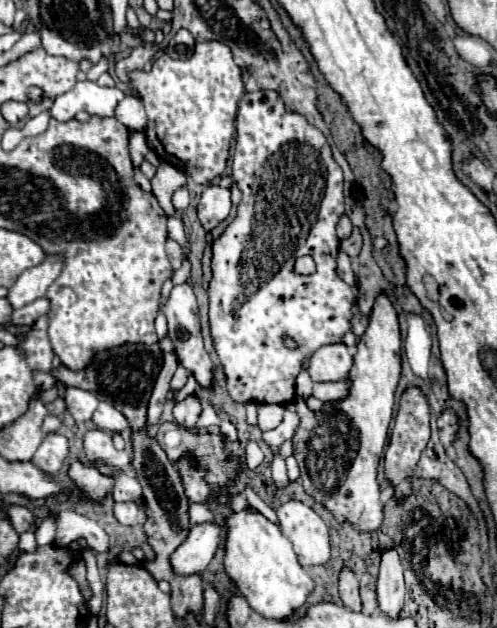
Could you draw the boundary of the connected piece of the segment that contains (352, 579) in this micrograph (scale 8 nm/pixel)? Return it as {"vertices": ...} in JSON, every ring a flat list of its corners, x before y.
{"vertices":[[342,567,338,575,338,593,344,601,344,607,352,611,360,611,360,591,358,591,358,575,350,567]]}

